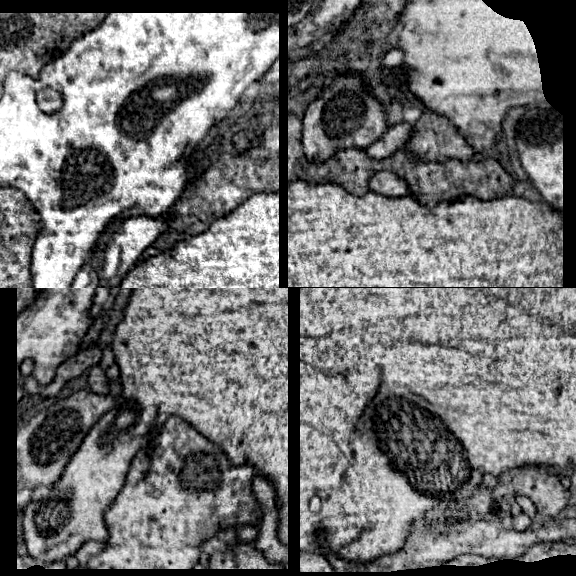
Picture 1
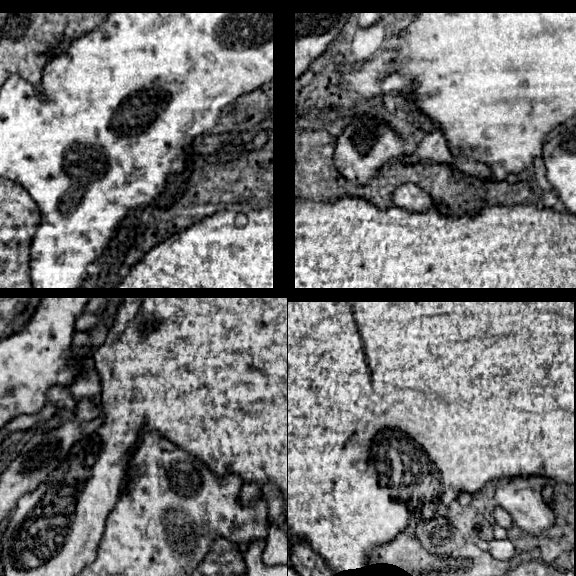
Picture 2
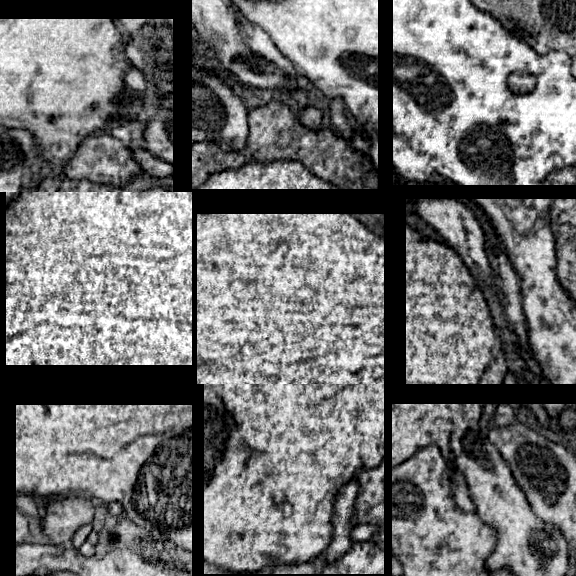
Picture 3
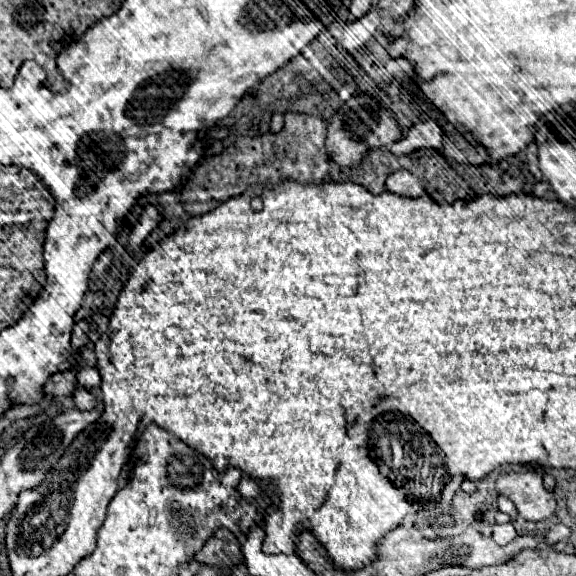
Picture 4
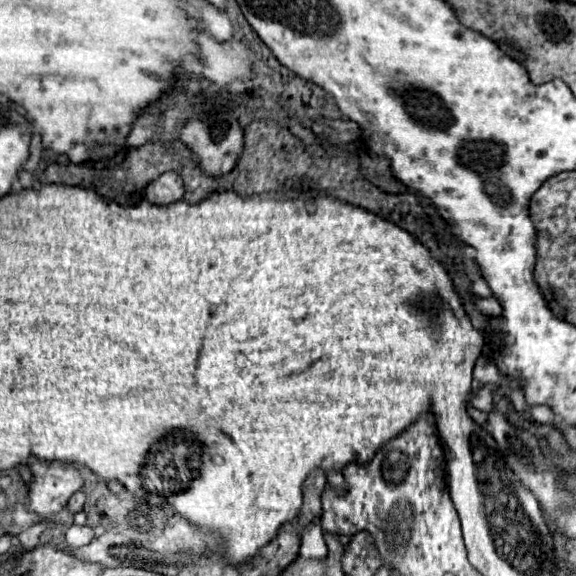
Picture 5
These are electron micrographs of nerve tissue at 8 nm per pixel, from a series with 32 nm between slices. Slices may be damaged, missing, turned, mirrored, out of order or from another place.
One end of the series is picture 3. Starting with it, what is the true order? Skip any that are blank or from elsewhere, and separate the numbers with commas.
3, 1, 4, 2, 5

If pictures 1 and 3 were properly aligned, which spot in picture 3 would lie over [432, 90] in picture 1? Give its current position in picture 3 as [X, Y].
[99, 113]

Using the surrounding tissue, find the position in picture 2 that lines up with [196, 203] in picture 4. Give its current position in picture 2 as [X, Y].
[180, 216]

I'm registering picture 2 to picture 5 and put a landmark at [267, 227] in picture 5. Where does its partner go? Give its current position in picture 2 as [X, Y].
[306, 235]

